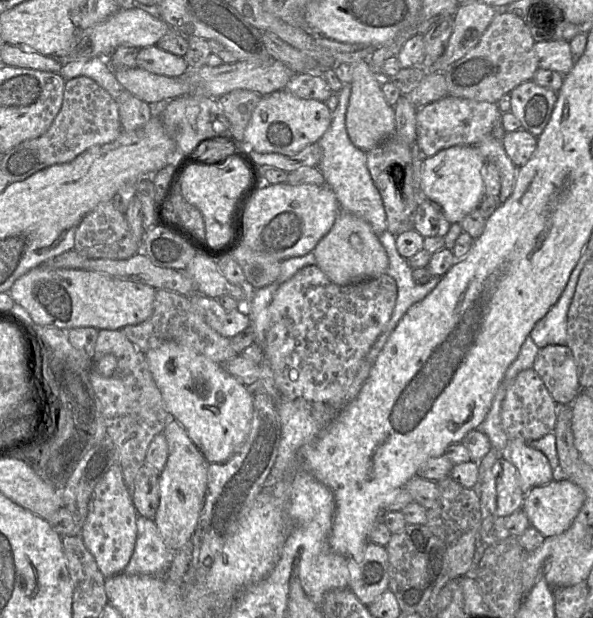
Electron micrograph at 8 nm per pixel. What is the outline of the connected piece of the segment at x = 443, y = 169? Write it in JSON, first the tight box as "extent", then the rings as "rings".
{"extent":[420,145,485,225],"rings":[[[475,145],[452,146],[432,157],[424,158],[420,181],[422,198],[437,203],[451,225],[460,223],[485,197],[481,176],[481,169],[485,163]]]}

